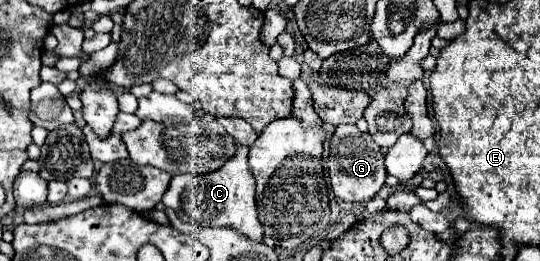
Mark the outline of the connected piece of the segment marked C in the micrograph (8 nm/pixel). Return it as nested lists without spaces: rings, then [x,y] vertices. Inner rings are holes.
[[[238,145],[236,155],[230,161],[226,161],[226,165],[216,173],[208,173],[202,177],[198,175],[172,177],[170,187],[162,197],[162,203],[168,209],[172,209],[176,217],[184,223],[192,223],[198,227],[232,227],[252,241],[262,241],[264,231],[258,221],[254,193],[256,183],[248,167],[248,147]]]

